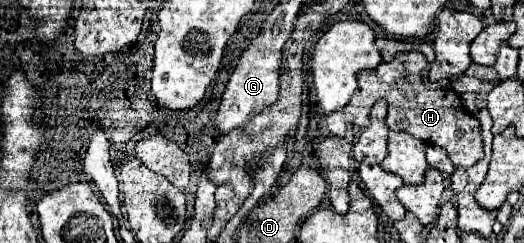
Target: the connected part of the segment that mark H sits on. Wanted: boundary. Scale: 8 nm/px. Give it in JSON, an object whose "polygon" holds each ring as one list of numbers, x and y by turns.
{"polygon":[[420,51,398,53,392,61,380,63,376,69,362,69,358,73,358,87,350,99,350,103,340,111,327,116,327,126,332,135,343,137,347,126,370,125,370,111,378,99,388,101,388,129,410,133,428,145,438,145,448,151,448,157,456,167,472,167,478,159,482,159,482,135,480,125,474,117,468,115,460,95,452,89,428,89,422,79,420,71,428,65]]}

